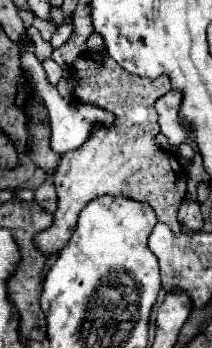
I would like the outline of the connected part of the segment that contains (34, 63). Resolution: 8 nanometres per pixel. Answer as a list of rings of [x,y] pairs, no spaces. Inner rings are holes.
[[[23,48],[21,52],[21,68],[27,76],[27,82],[31,84],[33,92],[45,102],[47,110],[49,110],[49,118],[51,118],[51,150],[57,152],[57,154],[65,154],[69,150],[75,150],[79,148],[87,138],[89,138],[89,132],[93,130],[95,124],[111,124],[113,122],[113,114],[111,112],[105,112],[97,106],[85,106],[85,104],[79,104],[71,98],[63,98],[57,88],[53,88],[49,82],[47,82],[47,76],[45,76],[45,70],[41,66],[41,62],[35,58],[33,54],[33,48]]]

